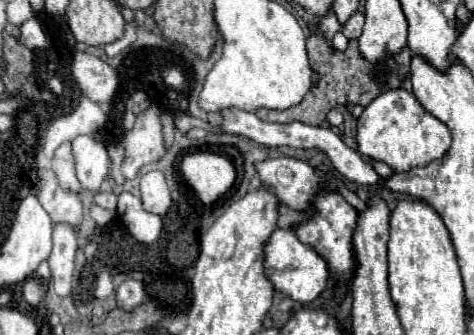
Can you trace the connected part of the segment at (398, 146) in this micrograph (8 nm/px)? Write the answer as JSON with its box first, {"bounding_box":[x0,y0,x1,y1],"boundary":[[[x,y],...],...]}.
{"bounding_box":[356,89,450,171],"boundary":[[[394,89],[378,95],[356,121],[358,151],[374,161],[384,161],[394,171],[408,171],[412,167],[424,167],[434,159],[440,159],[450,143],[450,129],[430,115],[420,101],[406,89]]]}

